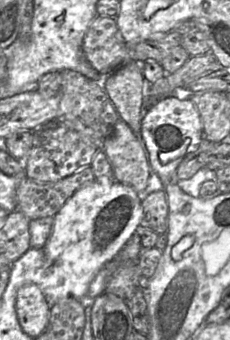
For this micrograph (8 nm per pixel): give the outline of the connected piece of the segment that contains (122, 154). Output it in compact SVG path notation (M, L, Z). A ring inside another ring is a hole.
M119 119L113 132L105 140L103 151L106 153L113 171L113 178L132 187L137 193L143 194L148 186L151 166L146 149L137 139L132 128L123 119Z

